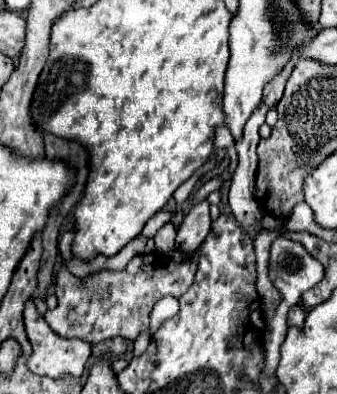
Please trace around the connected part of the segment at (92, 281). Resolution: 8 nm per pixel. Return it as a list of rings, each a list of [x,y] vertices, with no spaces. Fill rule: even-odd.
[[[174,248],[168,254],[158,256],[158,266],[156,254],[138,254],[124,270],[98,270],[86,278],[76,278],[64,264],[60,264],[54,280],[58,306],[54,310],[46,310],[44,318],[60,336],[82,338],[90,344],[98,344],[114,336],[136,340],[140,332],[148,330],[148,316],[158,298],[166,294],[180,298],[190,288],[198,260],[200,250],[184,252]]]

